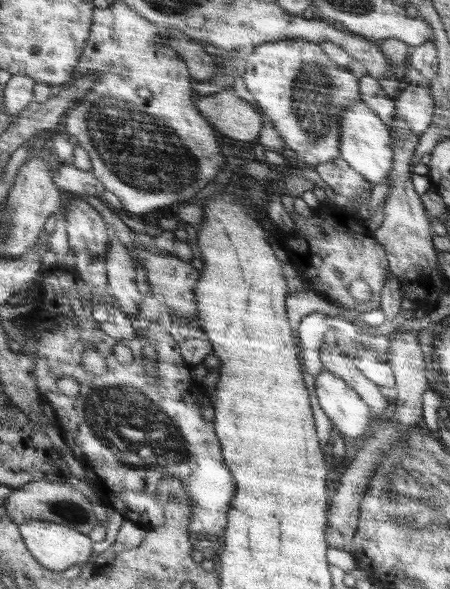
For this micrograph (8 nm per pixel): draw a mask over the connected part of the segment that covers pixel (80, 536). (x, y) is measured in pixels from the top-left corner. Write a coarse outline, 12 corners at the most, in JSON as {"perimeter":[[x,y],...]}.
{"perimeter":[[22,521],[32,554],[68,570],[94,558],[94,540],[74,527]]}

